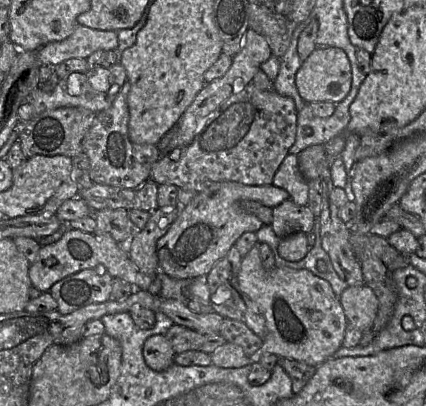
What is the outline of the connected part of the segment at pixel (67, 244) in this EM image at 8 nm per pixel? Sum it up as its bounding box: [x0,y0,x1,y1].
[29,228,153,293]

